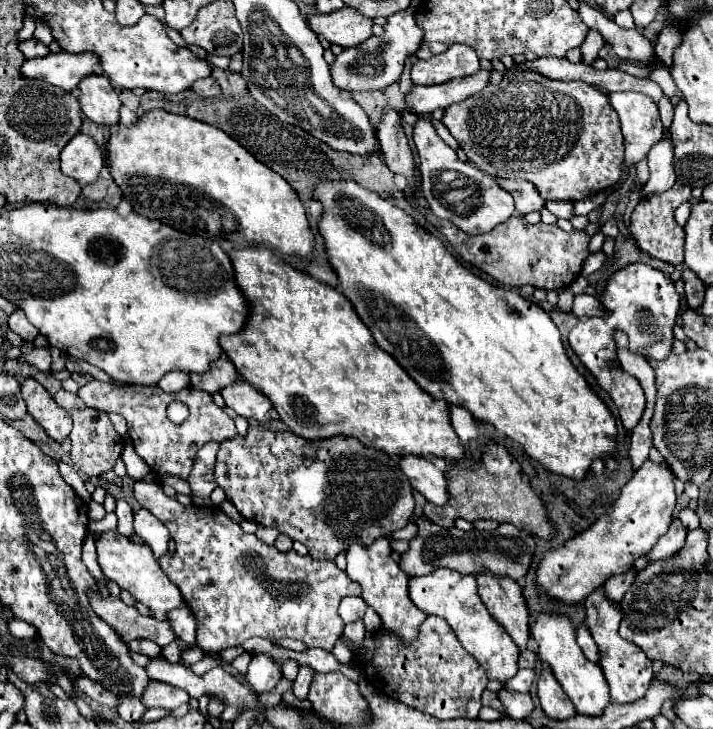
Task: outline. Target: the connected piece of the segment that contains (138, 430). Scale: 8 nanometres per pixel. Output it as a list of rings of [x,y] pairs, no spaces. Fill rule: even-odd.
[[[90,380],[86,386],[80,388],[78,396],[90,408],[96,408],[102,412],[116,412],[116,414],[124,416],[128,422],[128,434],[132,438],[136,454],[140,458],[144,458],[144,462],[156,474],[174,474],[174,476],[186,480],[192,470],[198,450],[206,442],[210,442],[210,440],[224,442],[238,434],[234,420],[220,406],[214,404],[212,394],[206,394],[204,390],[194,390],[194,386],[188,386],[174,394],[166,394],[158,386],[114,388],[112,384],[106,384],[100,380]],[[172,400],[180,400],[190,408],[190,414],[182,424],[172,424],[166,416],[166,406]]]

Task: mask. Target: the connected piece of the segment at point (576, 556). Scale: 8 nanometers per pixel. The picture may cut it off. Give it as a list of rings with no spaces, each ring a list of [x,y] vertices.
[[[646,460],[622,488],[616,504],[600,516],[588,530],[580,532],[564,546],[544,554],[538,566],[538,584],[546,594],[560,602],[582,602],[588,594],[602,588],[606,578],[630,570],[636,558],[646,556],[654,542],[666,534],[676,506],[674,472],[664,462]]]

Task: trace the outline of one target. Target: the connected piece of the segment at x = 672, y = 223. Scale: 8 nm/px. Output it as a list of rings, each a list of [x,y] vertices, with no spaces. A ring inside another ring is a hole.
[[[676,182],[668,192],[658,194],[658,196],[652,196],[648,200],[642,200],[634,208],[634,212],[630,216],[630,222],[632,222],[630,228],[632,228],[632,234],[638,240],[638,246],[646,254],[650,254],[654,258],[660,258],[664,262],[670,262],[670,264],[682,264],[684,262],[684,230],[676,224],[674,210],[682,202],[690,200],[690,190],[692,190],[690,186],[686,186],[682,182]]]

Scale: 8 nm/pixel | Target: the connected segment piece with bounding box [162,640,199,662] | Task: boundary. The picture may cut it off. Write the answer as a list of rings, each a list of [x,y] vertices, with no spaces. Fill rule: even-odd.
[[[176,640],[174,644],[168,644],[168,646],[164,646],[164,648],[162,648],[162,658],[164,658],[164,660],[168,660],[168,662],[178,662],[178,660],[180,660],[180,652],[182,652],[184,648],[194,647],[199,647],[197,642],[190,646],[190,644],[182,642],[182,640]]]

